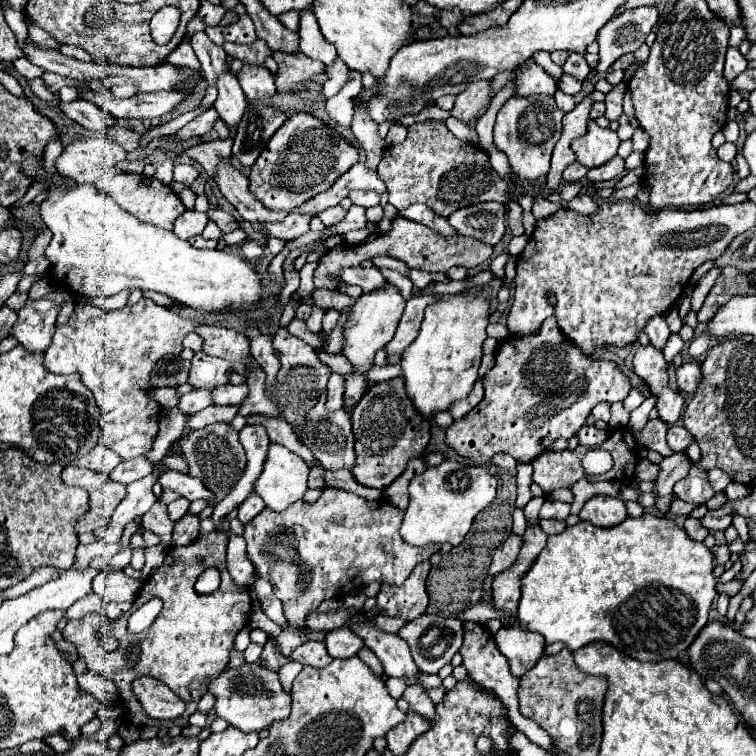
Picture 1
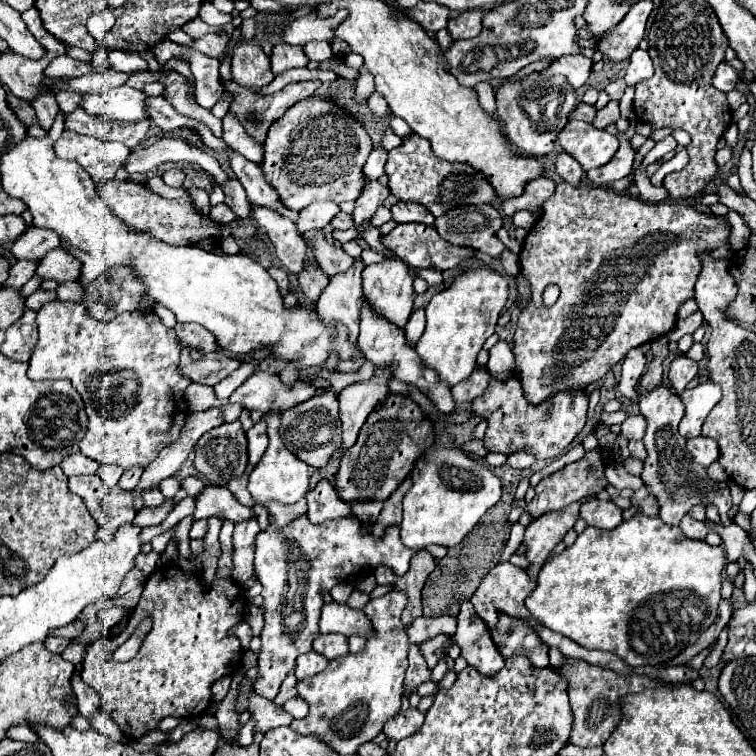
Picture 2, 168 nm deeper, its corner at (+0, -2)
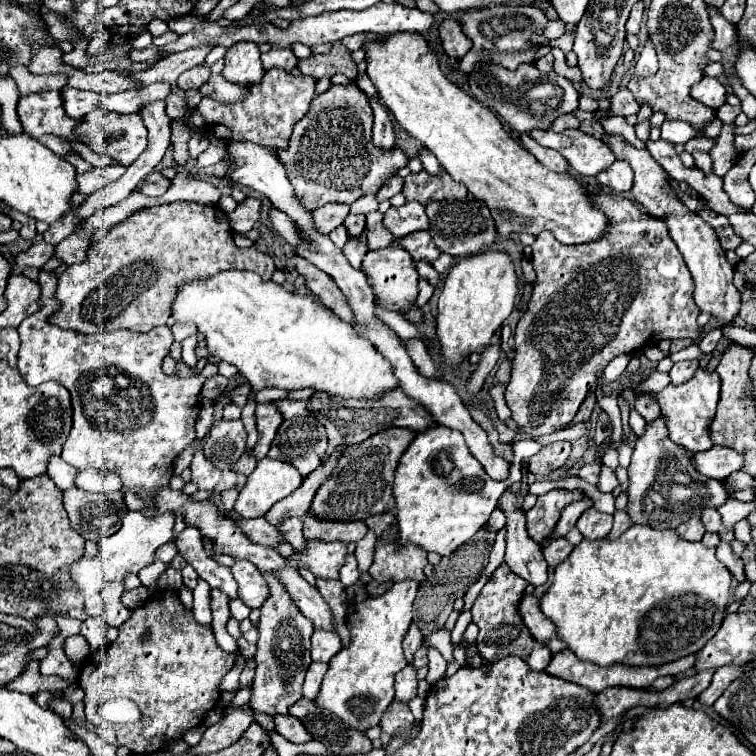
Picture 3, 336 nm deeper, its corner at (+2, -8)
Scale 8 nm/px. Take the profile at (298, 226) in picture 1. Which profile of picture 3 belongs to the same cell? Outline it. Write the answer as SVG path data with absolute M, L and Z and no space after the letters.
M324 204L320 206L314 214L314 224L322 234L330 234L336 226L340 226L344 222L344 218L348 216L350 206L348 204Z

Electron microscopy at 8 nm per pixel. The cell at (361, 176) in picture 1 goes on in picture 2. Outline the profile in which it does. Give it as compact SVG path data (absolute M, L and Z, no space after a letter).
M376 148L372 150L368 162L364 164L362 172L364 172L364 178L366 180L378 180L382 174L384 174L384 164L386 164L386 150L384 148Z

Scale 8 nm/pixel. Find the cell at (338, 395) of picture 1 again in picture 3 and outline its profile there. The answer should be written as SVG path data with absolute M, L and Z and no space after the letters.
M350 238L346 242L346 246L342 248L344 256L348 258L348 262L354 266L354 268L360 268L362 266L362 258L364 254L368 252L368 242L360 242L358 238Z

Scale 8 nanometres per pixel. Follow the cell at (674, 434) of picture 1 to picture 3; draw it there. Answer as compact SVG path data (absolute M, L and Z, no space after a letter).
M712 446L706 452L694 454L694 466L700 474L722 482L732 472L742 470L744 456L740 452L734 452L734 450L724 448L724 446Z

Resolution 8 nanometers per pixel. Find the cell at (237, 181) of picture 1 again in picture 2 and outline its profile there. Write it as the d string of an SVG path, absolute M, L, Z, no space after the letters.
M258 204L252 206L252 218L268 234L280 264L286 270L298 274L304 268L306 242L302 236L298 236L294 222L290 222L280 212L266 206L258 206Z

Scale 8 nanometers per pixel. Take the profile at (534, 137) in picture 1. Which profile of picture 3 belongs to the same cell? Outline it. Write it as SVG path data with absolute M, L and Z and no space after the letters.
M486 62L486 64L478 64L466 76L468 76L468 86L472 96L480 104L490 108L494 114L498 114L512 130L520 134L532 128L546 130L552 124L552 120L578 108L580 92L574 88L574 84L568 78L556 74L554 70L540 72L536 64L520 64L512 72L498 64Z

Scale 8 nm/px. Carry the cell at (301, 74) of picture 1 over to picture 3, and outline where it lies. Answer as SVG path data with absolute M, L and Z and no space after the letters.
M272 46L270 52L262 54L262 64L264 64L264 68L284 68L290 72L298 64L298 60L296 60L292 48Z

